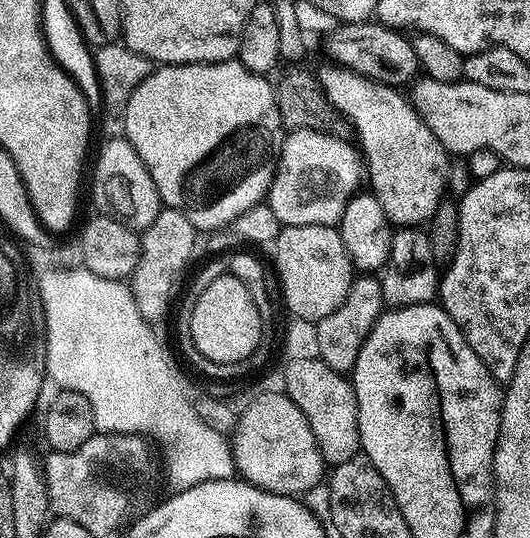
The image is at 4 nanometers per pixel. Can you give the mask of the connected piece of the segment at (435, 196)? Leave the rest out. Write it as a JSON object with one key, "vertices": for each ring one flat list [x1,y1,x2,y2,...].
{"vertices":[[331,64,322,65,316,70,318,85,326,92,335,111,348,122,349,128,358,132,356,145,364,162,369,192,373,193,380,207,384,207,384,215,391,226,418,227,429,222,437,205,444,198,442,191,446,187,446,168,451,161,440,139,436,139,436,135,432,135,429,127,422,122,422,116,414,108,411,98,402,94,405,92,399,91,393,85,373,81,371,77,365,77,347,65]]}

